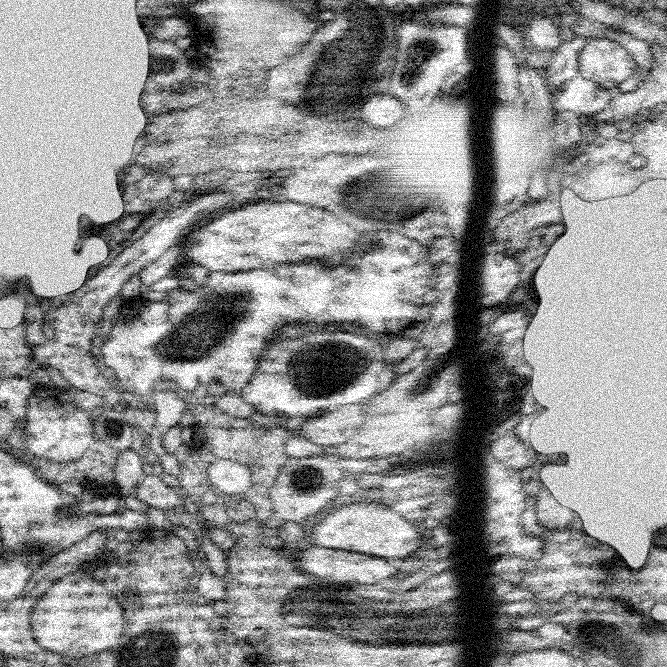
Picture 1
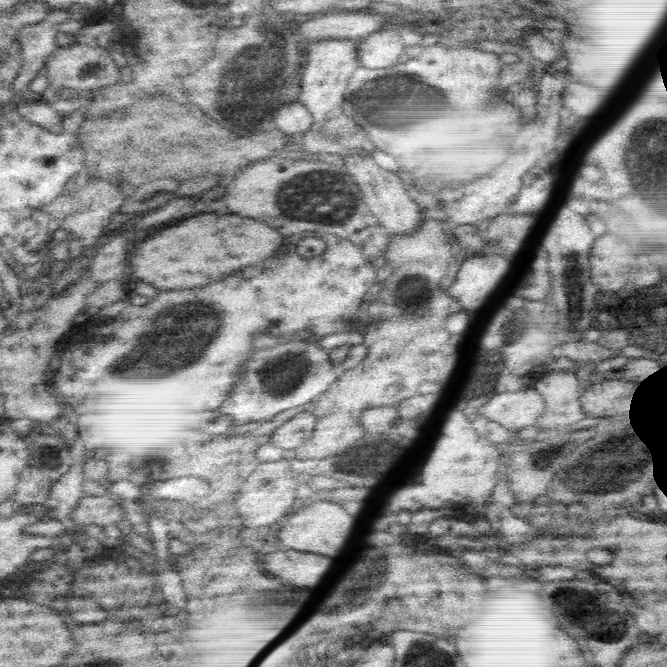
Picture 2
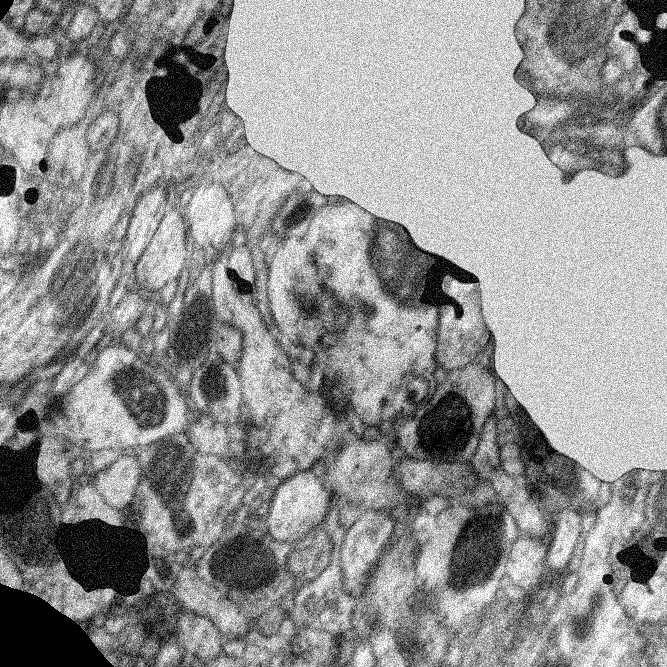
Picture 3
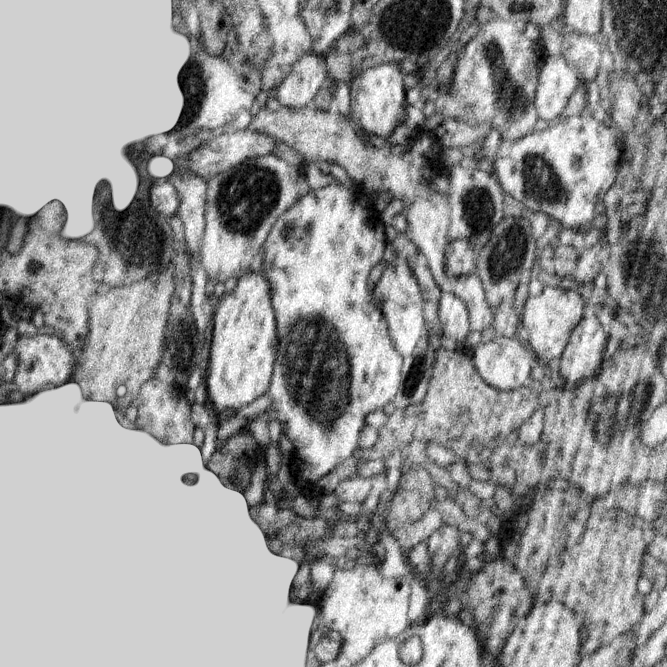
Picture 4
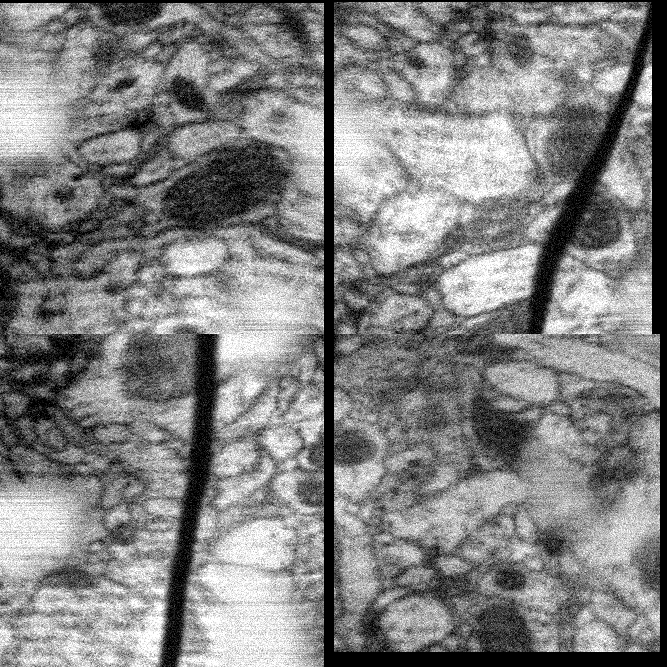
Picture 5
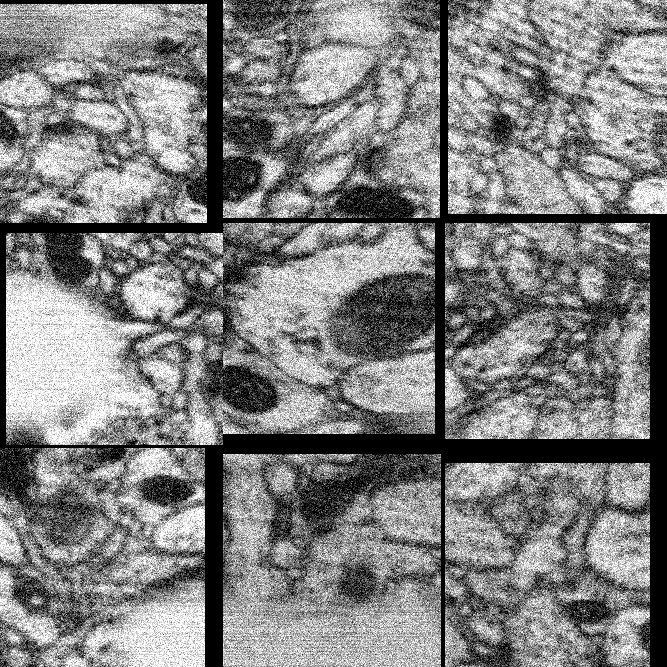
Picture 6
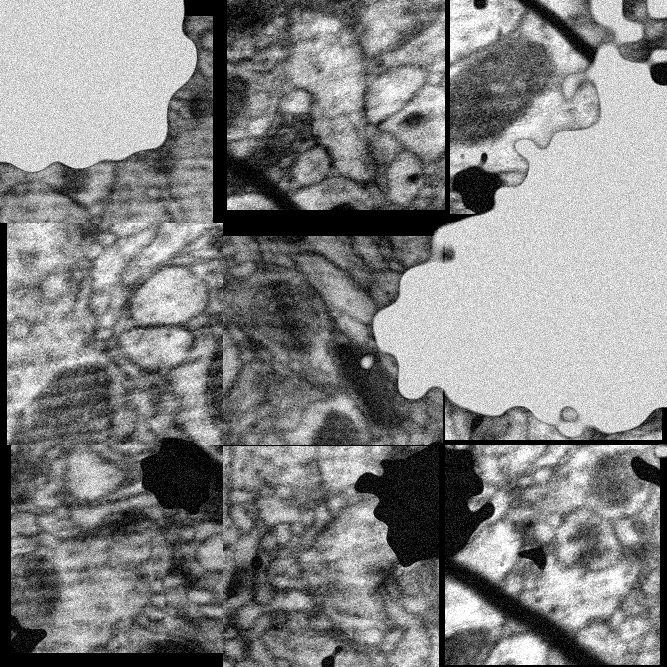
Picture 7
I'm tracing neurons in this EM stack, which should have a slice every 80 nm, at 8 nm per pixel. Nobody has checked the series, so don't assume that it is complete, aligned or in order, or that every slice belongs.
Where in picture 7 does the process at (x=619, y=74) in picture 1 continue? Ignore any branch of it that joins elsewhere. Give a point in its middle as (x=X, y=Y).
(x=339, y=291)

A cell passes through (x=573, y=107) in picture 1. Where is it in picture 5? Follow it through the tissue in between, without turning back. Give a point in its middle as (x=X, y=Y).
(x=556, y=431)

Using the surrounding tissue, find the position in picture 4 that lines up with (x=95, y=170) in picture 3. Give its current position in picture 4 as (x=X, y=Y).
(x=654, y=396)

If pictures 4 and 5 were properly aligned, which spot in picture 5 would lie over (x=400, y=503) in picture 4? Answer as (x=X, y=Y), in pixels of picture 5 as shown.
(x=54, y=483)

